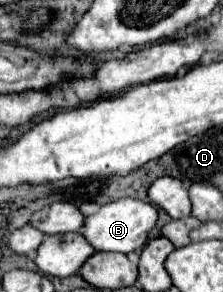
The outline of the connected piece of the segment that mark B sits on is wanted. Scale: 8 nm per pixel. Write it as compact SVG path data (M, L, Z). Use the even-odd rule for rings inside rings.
M118 199L102 205L98 213L86 217L82 235L96 251L130 253L144 247L144 243L148 241L148 233L156 227L156 221L158 221L158 209L152 203L140 199Z

